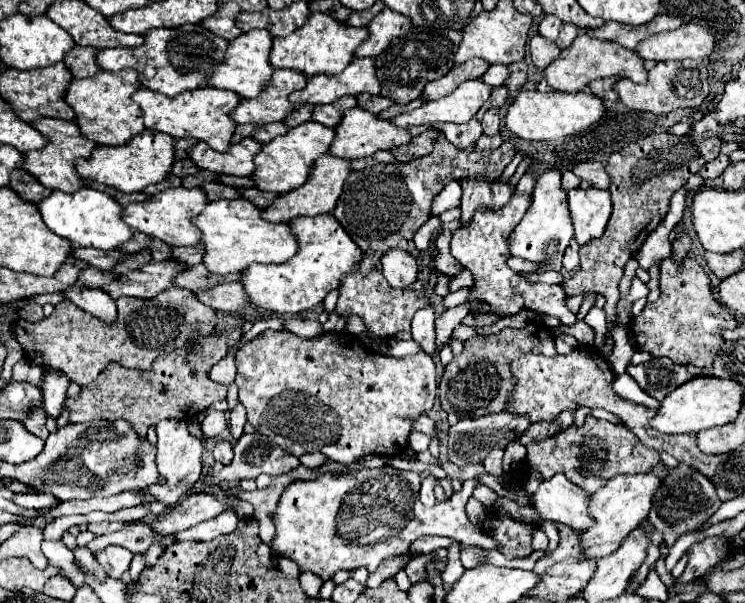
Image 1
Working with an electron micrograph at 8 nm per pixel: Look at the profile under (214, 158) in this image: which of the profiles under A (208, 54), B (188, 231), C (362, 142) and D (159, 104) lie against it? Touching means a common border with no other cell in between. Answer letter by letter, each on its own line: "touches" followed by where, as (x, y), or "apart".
A: apart
B: apart
C: apart
D: touches (214, 148)

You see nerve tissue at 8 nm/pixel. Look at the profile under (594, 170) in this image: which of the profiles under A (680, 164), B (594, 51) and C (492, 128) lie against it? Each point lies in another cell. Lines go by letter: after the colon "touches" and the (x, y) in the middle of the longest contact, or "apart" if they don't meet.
A: touches (609, 176)
B: apart
C: apart

